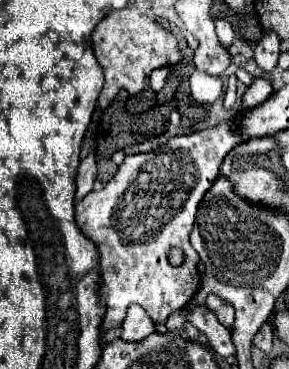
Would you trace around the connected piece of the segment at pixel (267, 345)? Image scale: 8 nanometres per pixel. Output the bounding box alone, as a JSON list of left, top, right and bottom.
[252,324,272,352]

